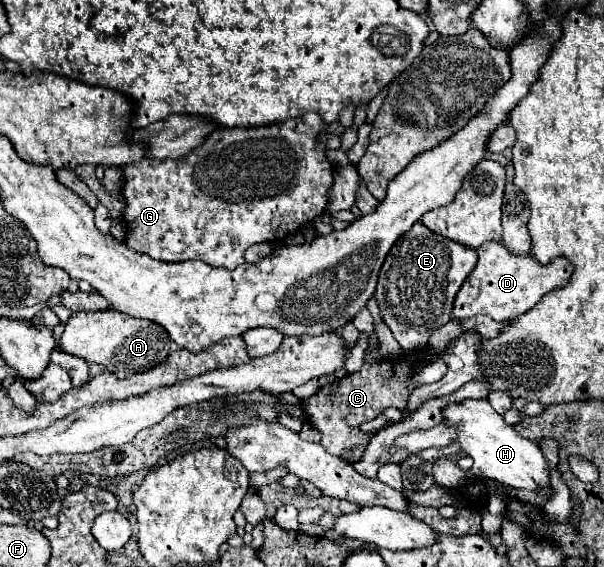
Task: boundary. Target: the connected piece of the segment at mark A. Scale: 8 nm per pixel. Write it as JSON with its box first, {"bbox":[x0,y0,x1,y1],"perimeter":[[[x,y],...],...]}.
{"bbox":[59,308,171,378],"perimeter":[[[111,308],[95,312],[75,312],[65,326],[59,348],[87,362],[97,362],[119,378],[127,378],[165,362],[171,352],[171,338],[159,324],[151,320],[139,320]]]}

